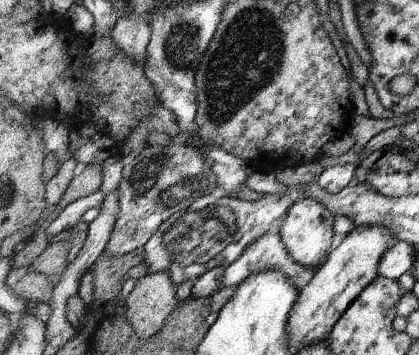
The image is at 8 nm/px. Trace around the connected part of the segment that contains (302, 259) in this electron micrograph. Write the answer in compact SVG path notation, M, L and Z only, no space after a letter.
M307 196L297 199L289 210L286 211L286 220L276 236L282 240L287 254L291 255L293 262L305 266L305 268L319 269L326 257L333 242L333 221L334 215L314 197Z

